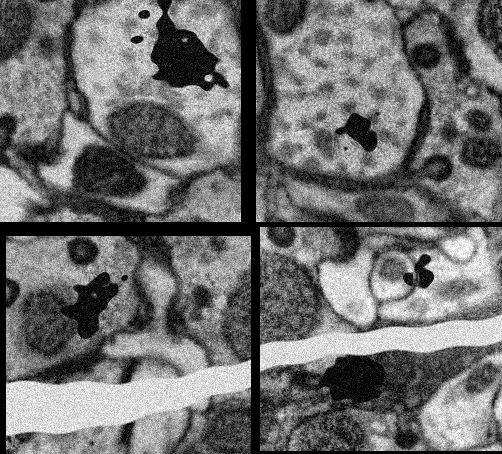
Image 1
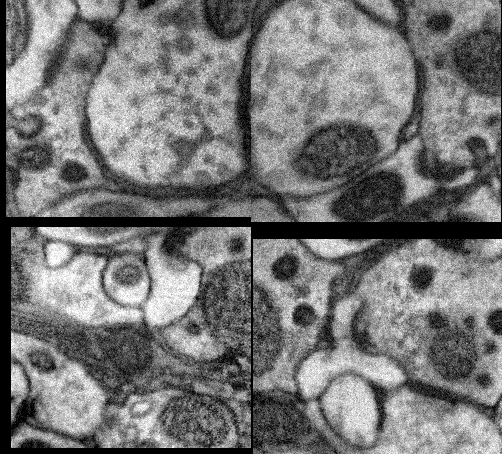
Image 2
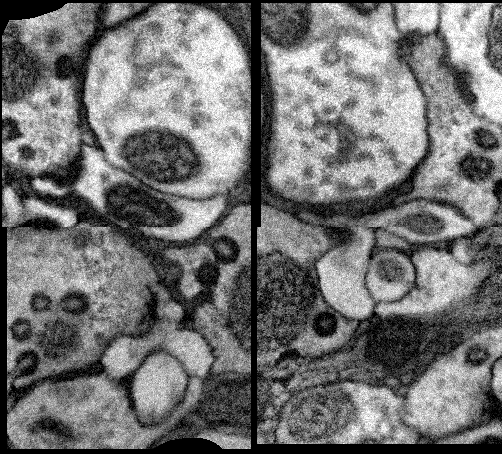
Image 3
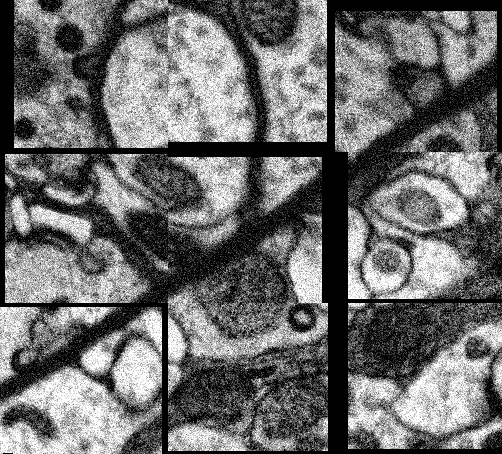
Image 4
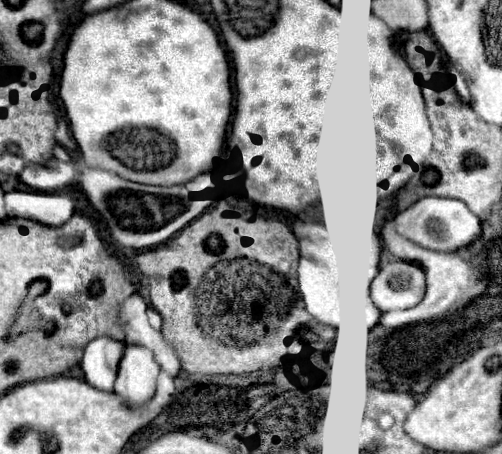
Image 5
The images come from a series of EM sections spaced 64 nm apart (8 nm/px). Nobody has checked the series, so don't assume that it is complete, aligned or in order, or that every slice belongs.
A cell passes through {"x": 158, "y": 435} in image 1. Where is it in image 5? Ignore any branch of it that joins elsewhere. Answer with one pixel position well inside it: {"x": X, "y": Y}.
{"x": 138, "y": 373}

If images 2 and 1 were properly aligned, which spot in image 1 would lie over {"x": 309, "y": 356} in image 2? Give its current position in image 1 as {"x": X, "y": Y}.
{"x": 196, "y": 338}

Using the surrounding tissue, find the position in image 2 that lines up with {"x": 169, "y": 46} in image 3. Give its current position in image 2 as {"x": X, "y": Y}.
{"x": 332, "y": 38}

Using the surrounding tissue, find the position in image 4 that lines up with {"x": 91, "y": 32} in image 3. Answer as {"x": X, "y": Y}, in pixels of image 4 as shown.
{"x": 110, "y": 35}

